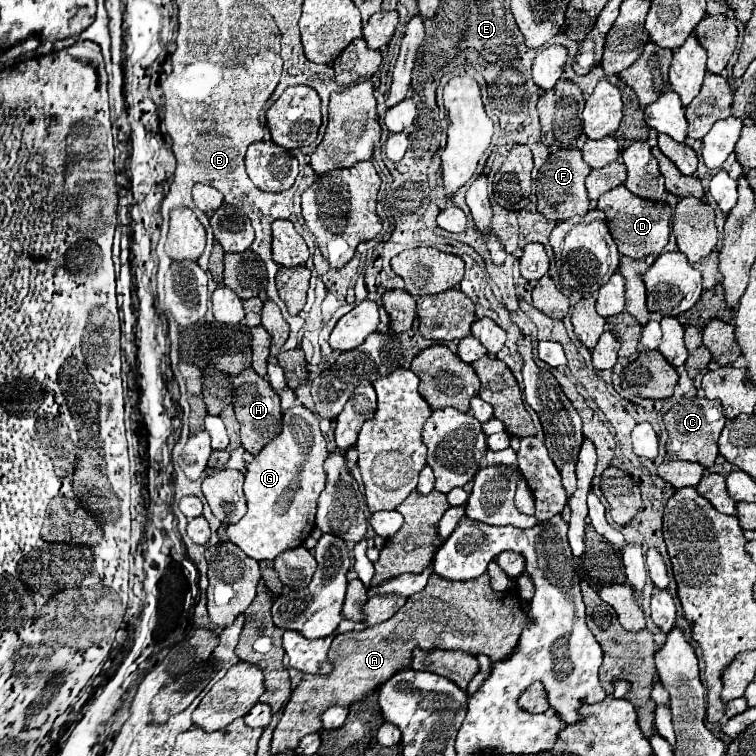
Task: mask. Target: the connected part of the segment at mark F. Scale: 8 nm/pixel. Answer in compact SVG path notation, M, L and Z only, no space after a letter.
M551 147L551 153L537 175L537 211L553 221L565 221L575 215L585 215L589 211L585 177L589 173L591 167L585 163L577 147Z

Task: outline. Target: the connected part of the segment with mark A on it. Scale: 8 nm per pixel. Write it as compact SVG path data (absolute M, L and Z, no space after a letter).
M437 575L429 577L423 591L411 595L407 603L387 621L365 627L363 631L349 631L333 637L327 653L333 665L327 675L305 673L301 683L291 691L291 697L281 713L277 727L273 729L271 755L281 751L295 751L297 743L311 733L317 733L323 723L321 715L333 707L349 707L351 703L369 697L381 683L393 677L397 671L409 667L413 649L433 651L463 651L469 655L487 655L493 663L507 659L517 647L519 633L527 615L527 603L519 597L517 589L493 593L489 575L481 575L469 581L447 581Z

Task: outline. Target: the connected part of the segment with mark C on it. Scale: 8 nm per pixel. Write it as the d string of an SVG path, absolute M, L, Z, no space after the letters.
M683 397L677 405L673 405L665 415L663 423L669 431L667 441L667 457L681 461L699 461L707 469L715 463L717 457L717 439L725 427L725 413L721 411L721 403L701 397Z

